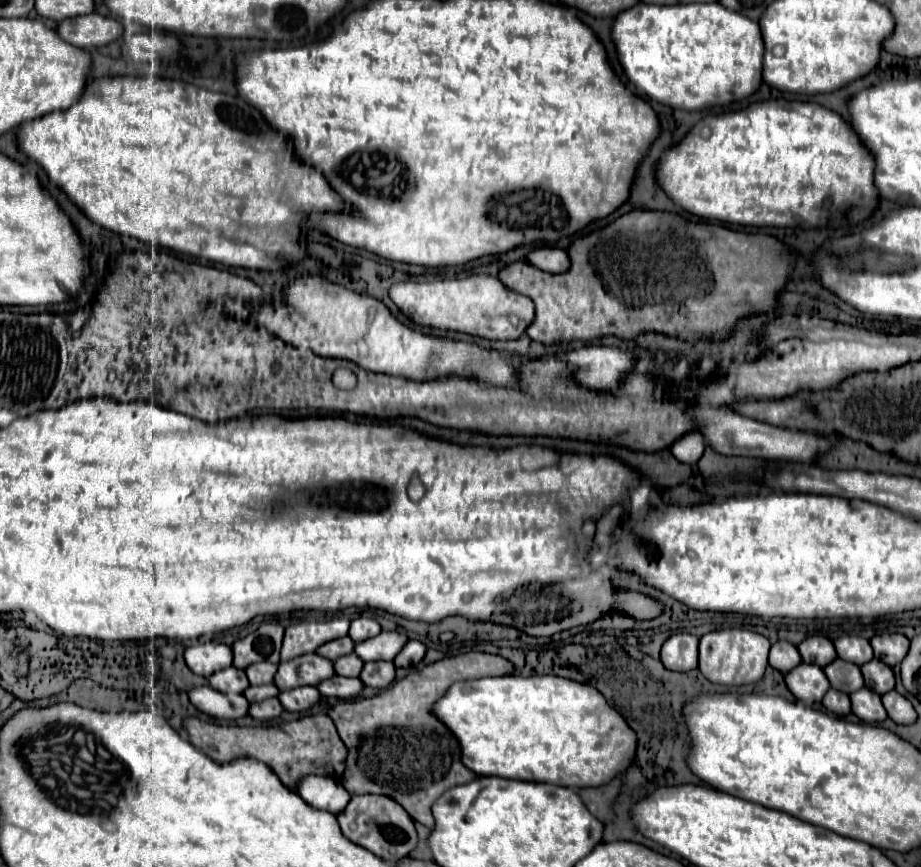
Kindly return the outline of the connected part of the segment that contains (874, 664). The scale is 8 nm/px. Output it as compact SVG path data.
M871 659L869 663L861 665L861 673L865 677L865 687L873 689L875 693L883 695L887 691L891 691L895 687L895 677L889 665L885 665L883 661Z

